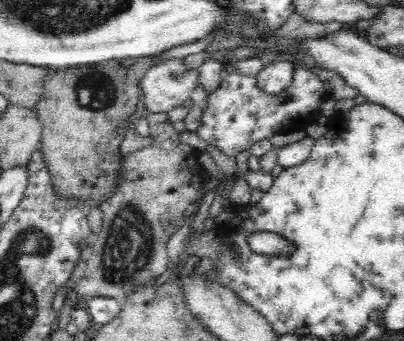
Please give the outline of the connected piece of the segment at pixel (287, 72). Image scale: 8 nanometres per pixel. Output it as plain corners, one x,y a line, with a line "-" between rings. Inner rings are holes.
291,61
265,64
254,76
255,88
267,96
277,96
291,86
293,76
293,63

